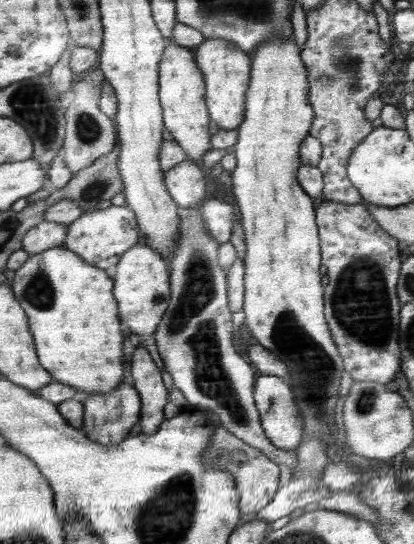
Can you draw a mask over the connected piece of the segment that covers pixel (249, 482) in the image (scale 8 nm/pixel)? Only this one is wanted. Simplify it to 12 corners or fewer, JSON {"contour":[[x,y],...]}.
{"contour":[[216,425],[202,460],[228,471],[240,525],[268,506],[280,470],[258,448]]}

